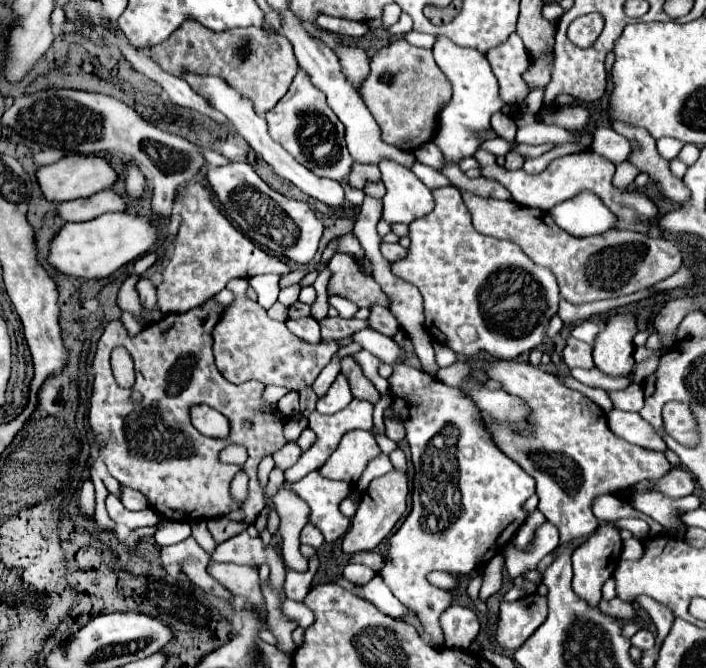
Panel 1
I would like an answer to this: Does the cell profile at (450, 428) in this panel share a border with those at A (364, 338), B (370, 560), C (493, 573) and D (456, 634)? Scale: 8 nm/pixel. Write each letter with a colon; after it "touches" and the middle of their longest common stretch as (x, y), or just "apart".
A: touches (408, 365)
B: touches (383, 565)
C: touches (490, 559)
D: touches (440, 625)

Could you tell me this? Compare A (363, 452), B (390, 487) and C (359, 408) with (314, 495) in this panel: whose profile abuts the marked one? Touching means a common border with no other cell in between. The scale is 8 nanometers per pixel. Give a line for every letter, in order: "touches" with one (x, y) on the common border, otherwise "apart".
A: touches (335, 479)
B: touches (348, 527)
C: touches (300, 479)

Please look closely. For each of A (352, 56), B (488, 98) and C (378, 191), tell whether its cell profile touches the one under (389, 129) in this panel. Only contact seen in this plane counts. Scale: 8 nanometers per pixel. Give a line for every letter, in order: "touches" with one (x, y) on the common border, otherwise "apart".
A: touches (367, 77)
B: touches (451, 90)
C: apart

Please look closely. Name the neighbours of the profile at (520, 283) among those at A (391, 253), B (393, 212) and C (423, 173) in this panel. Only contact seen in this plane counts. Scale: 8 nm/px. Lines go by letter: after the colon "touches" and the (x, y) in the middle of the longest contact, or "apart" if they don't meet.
A: touches (400, 258)
B: touches (429, 211)
C: touches (441, 187)

